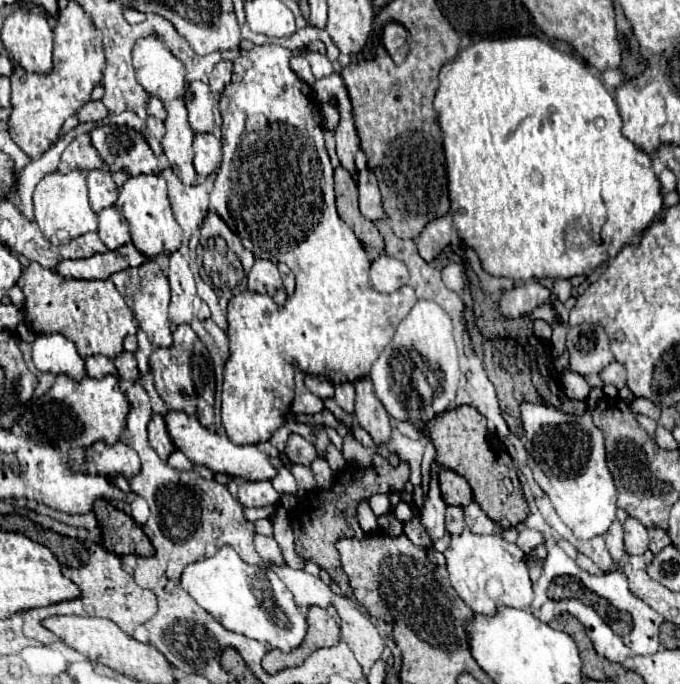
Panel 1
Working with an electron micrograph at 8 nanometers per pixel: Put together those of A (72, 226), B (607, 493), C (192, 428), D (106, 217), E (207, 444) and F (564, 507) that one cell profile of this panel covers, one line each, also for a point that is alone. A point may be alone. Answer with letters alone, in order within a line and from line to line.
A
B F
C E
D

